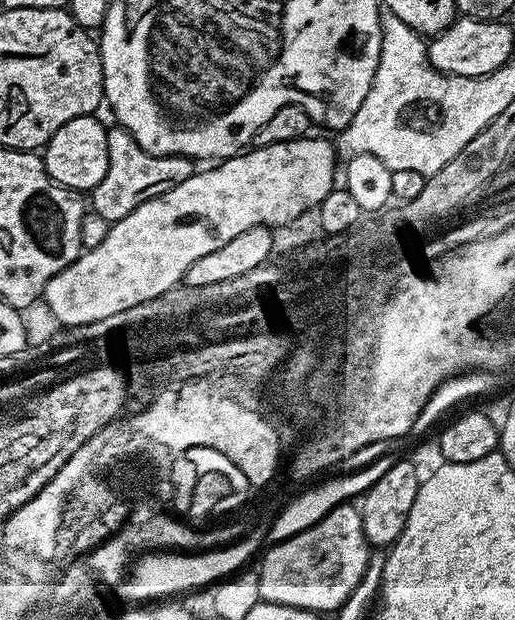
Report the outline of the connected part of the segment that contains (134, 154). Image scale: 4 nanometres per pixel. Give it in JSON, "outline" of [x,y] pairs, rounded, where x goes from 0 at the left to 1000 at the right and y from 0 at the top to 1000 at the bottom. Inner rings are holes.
{"outline":[[[231,202],[214,203],[208,210],[208,279],[200,292],[184,298],[177,310],[177,339],[192,344],[214,363],[229,360],[247,344],[270,337],[285,324],[311,315],[322,315],[340,298],[355,298],[363,285],[379,281],[377,258],[353,250],[295,250],[285,247]]]}

